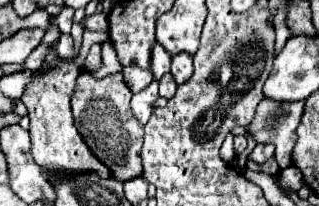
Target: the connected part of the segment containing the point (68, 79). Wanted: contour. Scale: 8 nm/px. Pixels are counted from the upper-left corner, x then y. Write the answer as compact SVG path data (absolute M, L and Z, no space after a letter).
M56 62L50 72L36 76L24 90L20 100L30 112L28 116L30 116L32 156L36 164L40 164L48 174L96 172L98 176L110 176L110 170L90 152L90 148L86 148L72 120L70 98L72 98L78 74L80 74L80 66L70 62Z

